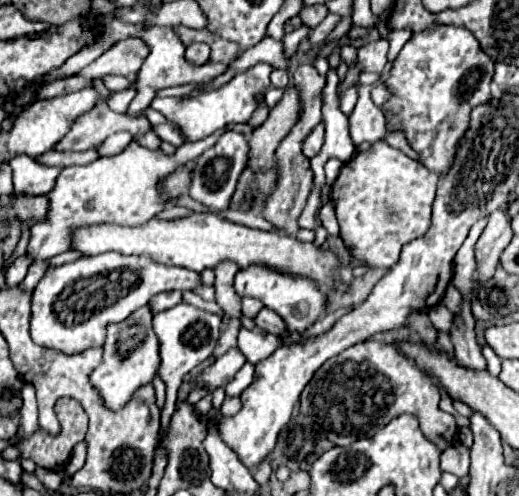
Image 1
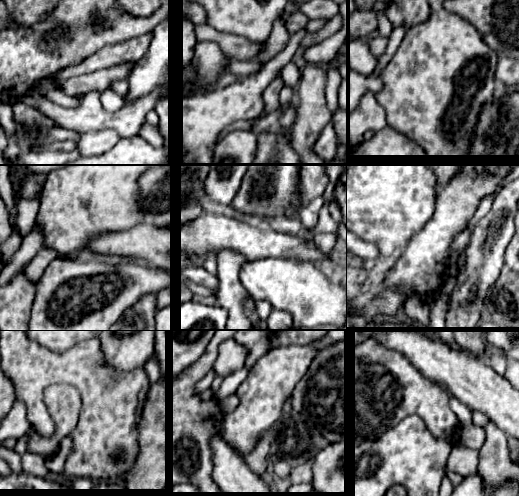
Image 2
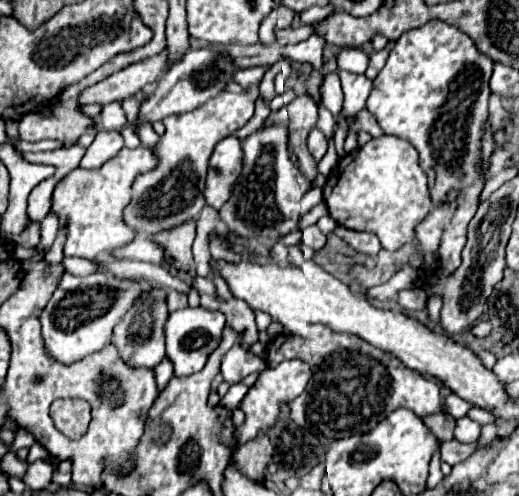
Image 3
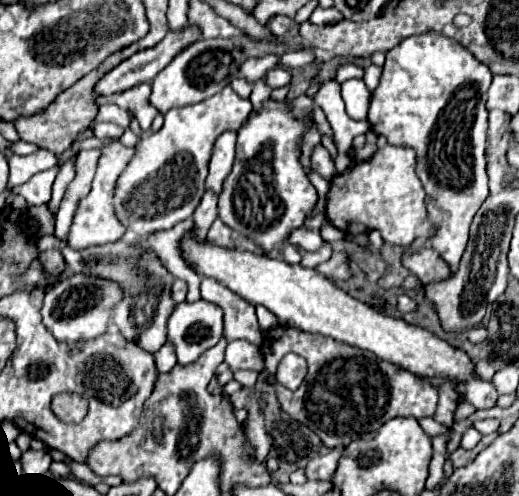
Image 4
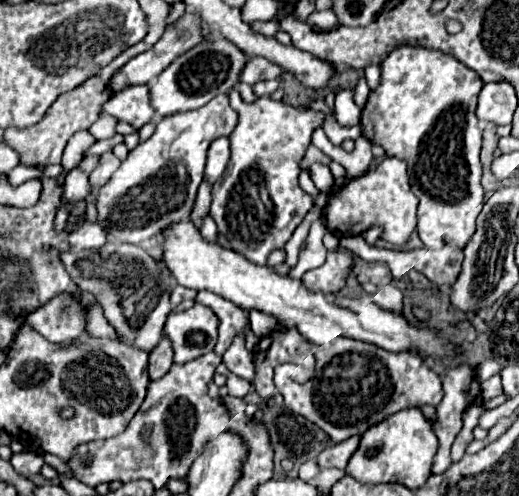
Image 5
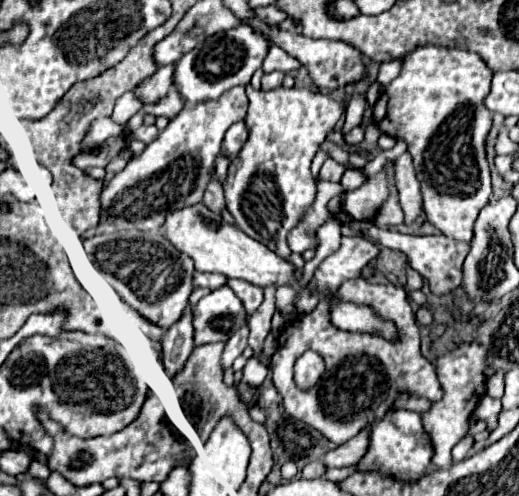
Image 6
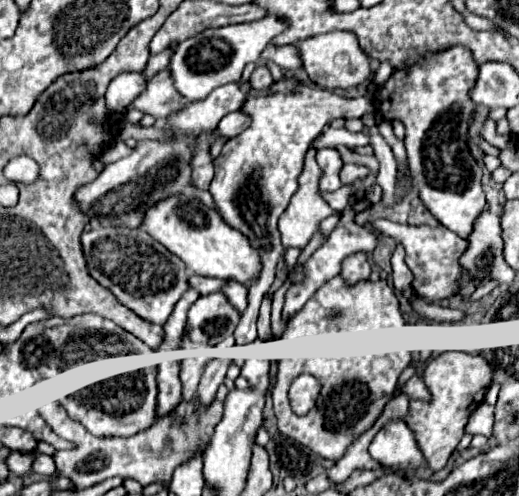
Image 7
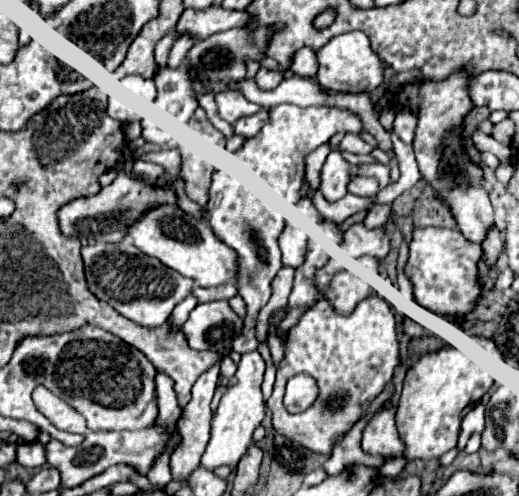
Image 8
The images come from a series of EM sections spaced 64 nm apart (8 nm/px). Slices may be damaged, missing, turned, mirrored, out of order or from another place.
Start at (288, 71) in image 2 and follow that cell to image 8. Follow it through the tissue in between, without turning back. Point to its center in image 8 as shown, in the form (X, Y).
(269, 80)

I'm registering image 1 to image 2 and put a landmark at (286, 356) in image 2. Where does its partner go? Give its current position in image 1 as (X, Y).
(289, 360)

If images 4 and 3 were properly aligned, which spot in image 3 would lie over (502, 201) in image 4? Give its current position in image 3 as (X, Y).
(501, 194)

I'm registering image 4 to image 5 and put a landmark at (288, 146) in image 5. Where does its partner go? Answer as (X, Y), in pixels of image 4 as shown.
(295, 140)

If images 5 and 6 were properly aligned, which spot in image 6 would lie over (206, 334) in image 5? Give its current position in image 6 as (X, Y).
(225, 320)

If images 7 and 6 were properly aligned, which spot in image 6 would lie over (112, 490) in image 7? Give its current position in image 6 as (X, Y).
(100, 486)

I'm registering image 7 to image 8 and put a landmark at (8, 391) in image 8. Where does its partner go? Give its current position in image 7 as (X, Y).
(9, 377)

